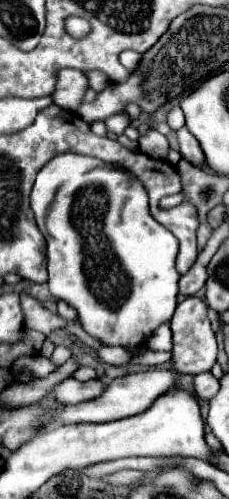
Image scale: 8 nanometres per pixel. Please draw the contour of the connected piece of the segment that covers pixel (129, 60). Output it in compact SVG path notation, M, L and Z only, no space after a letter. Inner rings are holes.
M123 51L120 54L120 62L130 73L133 72L133 67L137 67L137 61L141 59L141 55L137 51Z

